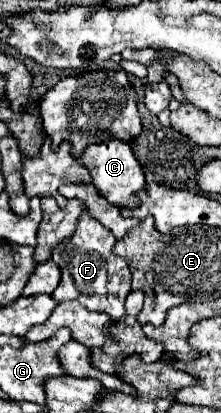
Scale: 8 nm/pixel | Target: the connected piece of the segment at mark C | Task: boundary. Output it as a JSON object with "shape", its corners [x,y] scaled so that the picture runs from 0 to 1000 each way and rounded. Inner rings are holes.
{"shape":[[[498,339],[498,344],[425,349],[389,358],[380,378],[353,387],[407,412],[416,446],[462,465],[462,475],[480,475],[480,484],[498,484],[498,494],[543,504],[588,504],[588,508],[624,499],[624,465],[661,460],[661,426],[588,344]]]}

